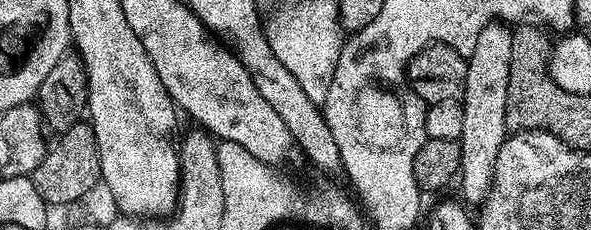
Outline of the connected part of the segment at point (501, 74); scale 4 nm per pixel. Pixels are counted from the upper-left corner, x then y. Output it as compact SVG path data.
M504 23L488 24L475 42L475 50L467 57L467 78L465 93L460 102L463 106L463 134L461 145L461 184L460 199L469 206L484 204L493 189L493 171L499 150L503 146L507 129L505 111L507 110L507 82L511 74L512 31Z

